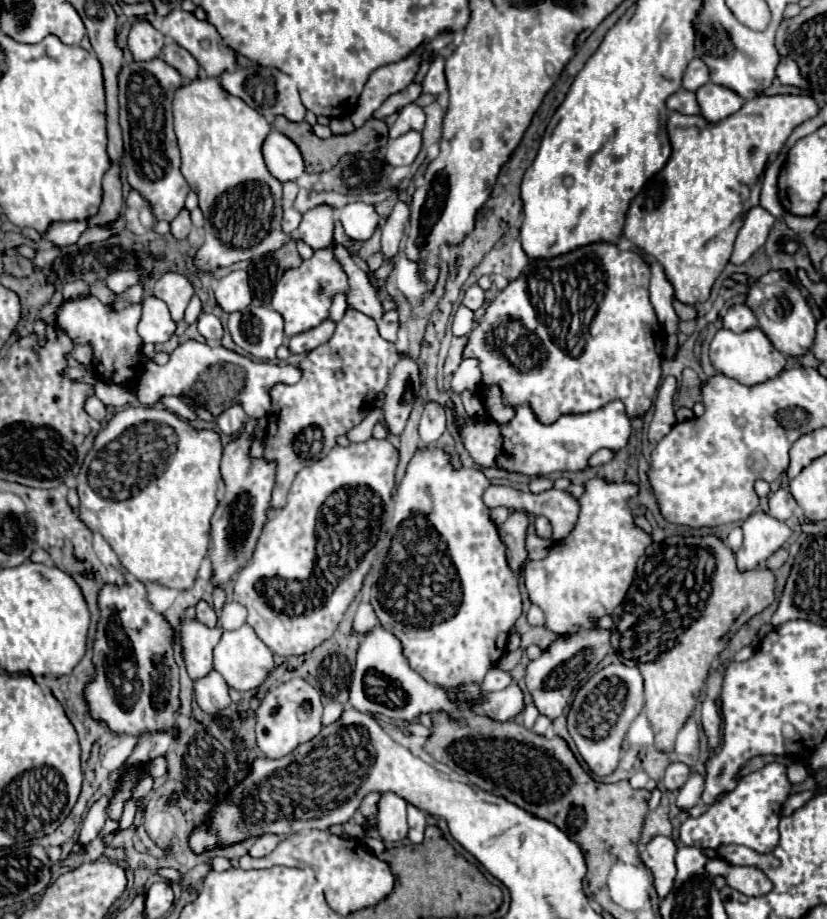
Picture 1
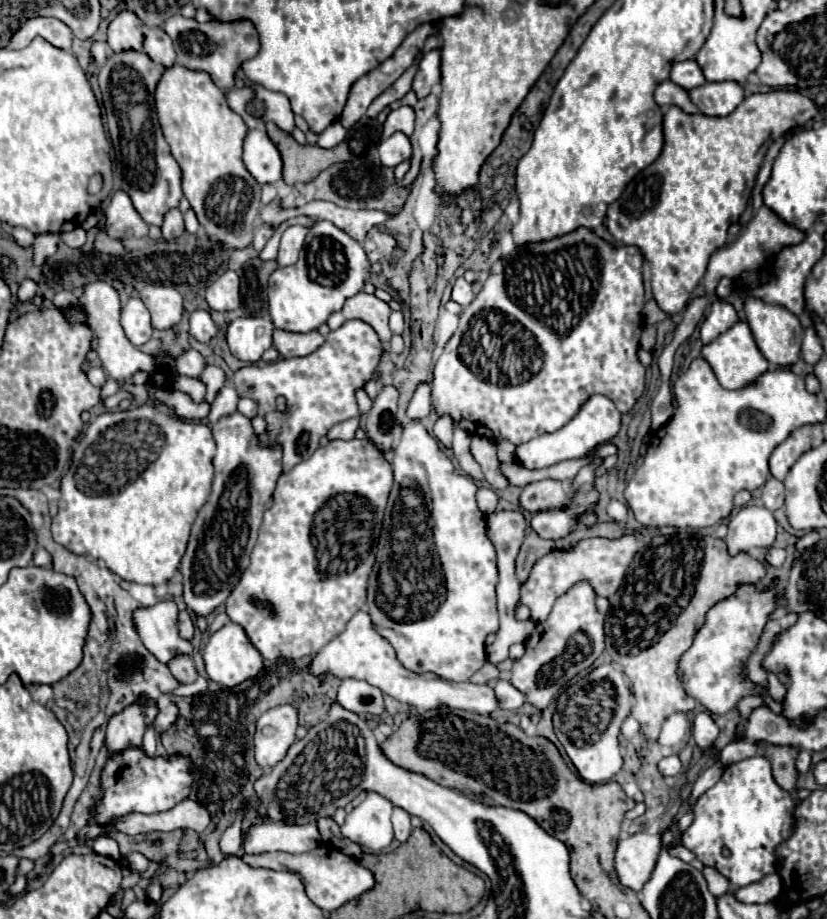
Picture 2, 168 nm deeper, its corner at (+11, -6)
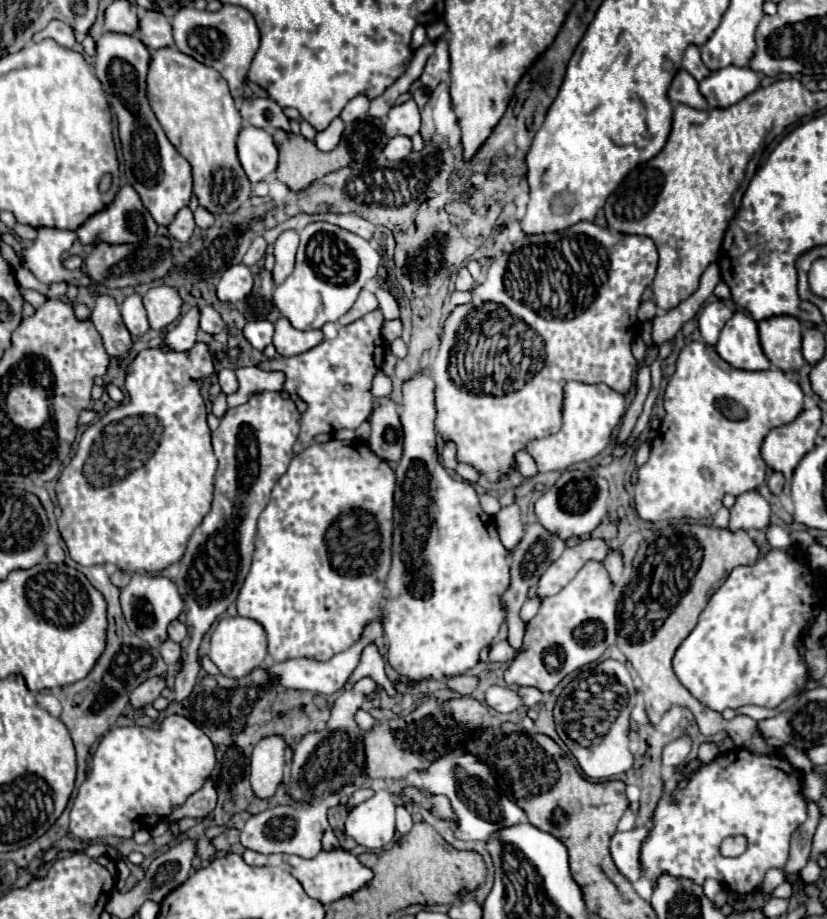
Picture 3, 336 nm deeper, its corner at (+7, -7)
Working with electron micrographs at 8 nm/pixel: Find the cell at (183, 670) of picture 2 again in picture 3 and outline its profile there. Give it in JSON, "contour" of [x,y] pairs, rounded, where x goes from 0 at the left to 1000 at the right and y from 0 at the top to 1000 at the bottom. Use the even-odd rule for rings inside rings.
{"contour":[[[202,696],[202,701],[197,701],[197,705],[195,705],[195,714],[204,725],[214,723],[214,720],[219,720],[219,703],[209,696]]]}

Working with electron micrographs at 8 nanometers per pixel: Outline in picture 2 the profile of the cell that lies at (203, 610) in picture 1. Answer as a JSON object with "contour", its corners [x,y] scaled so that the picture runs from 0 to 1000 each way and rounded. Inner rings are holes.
{"contour":[[[219,665],[216,667],[216,693],[219,695],[231,695],[233,689],[236,689],[236,680],[233,680],[231,667],[229,665]]]}

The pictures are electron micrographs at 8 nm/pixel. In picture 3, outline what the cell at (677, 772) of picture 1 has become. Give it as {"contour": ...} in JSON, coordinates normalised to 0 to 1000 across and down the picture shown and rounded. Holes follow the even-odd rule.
{"contour":[[[823,801],[821,805],[807,810],[802,816],[802,834],[821,836],[831,827],[833,816],[836,816],[836,807],[831,801]]]}

